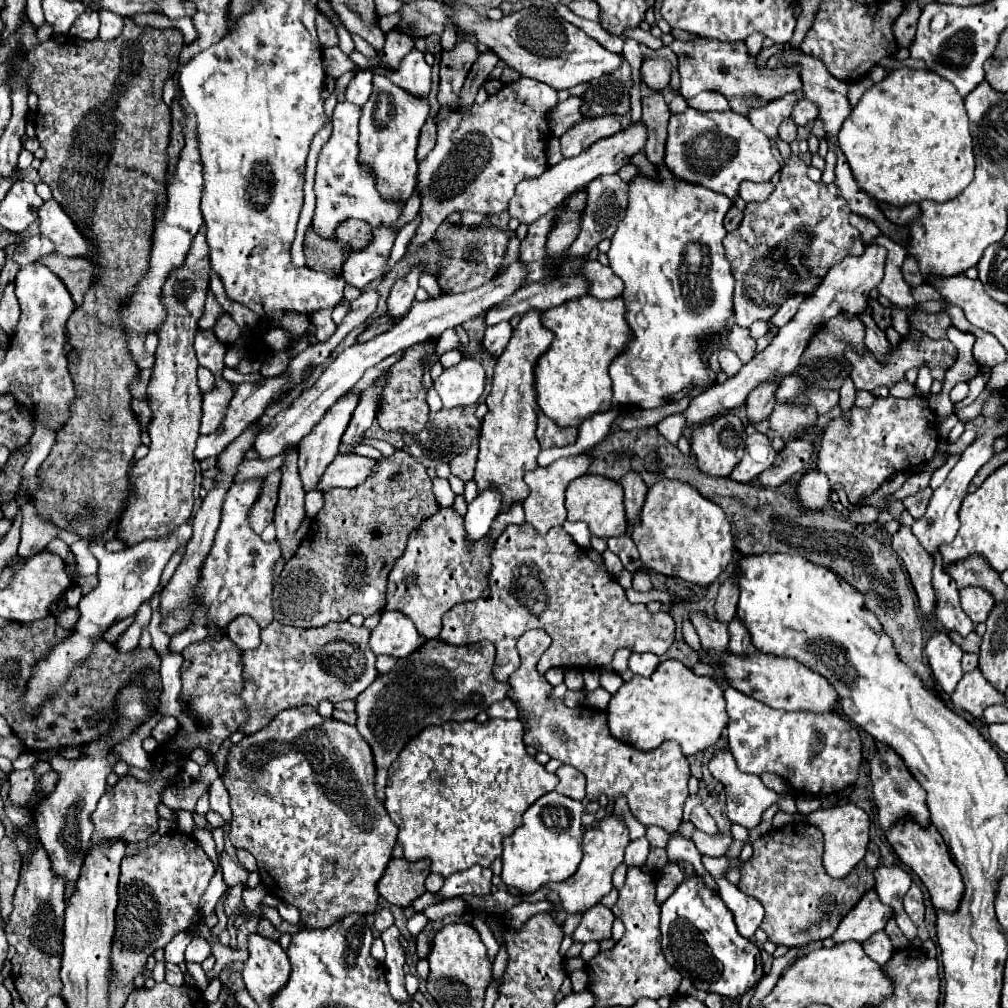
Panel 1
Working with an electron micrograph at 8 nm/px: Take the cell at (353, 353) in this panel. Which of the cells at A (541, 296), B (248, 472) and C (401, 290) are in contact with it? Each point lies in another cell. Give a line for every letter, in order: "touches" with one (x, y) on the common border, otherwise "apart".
A: touches (504, 300)
B: touches (271, 457)
C: touches (406, 312)

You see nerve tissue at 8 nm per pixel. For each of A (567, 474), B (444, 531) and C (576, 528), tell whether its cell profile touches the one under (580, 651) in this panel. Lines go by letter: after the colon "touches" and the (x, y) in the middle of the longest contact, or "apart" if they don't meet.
A: touches (536, 529)
B: touches (473, 599)
C: touches (572, 538)

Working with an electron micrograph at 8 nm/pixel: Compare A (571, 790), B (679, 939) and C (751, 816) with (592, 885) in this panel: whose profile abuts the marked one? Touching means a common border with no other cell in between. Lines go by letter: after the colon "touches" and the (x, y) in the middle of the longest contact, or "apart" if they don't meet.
A: apart
B: apart
C: apart

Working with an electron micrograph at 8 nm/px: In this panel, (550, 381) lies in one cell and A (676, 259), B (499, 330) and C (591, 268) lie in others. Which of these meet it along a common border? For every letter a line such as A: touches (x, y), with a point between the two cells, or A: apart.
A: touches (620, 352)
B: apart
C: touches (602, 299)

